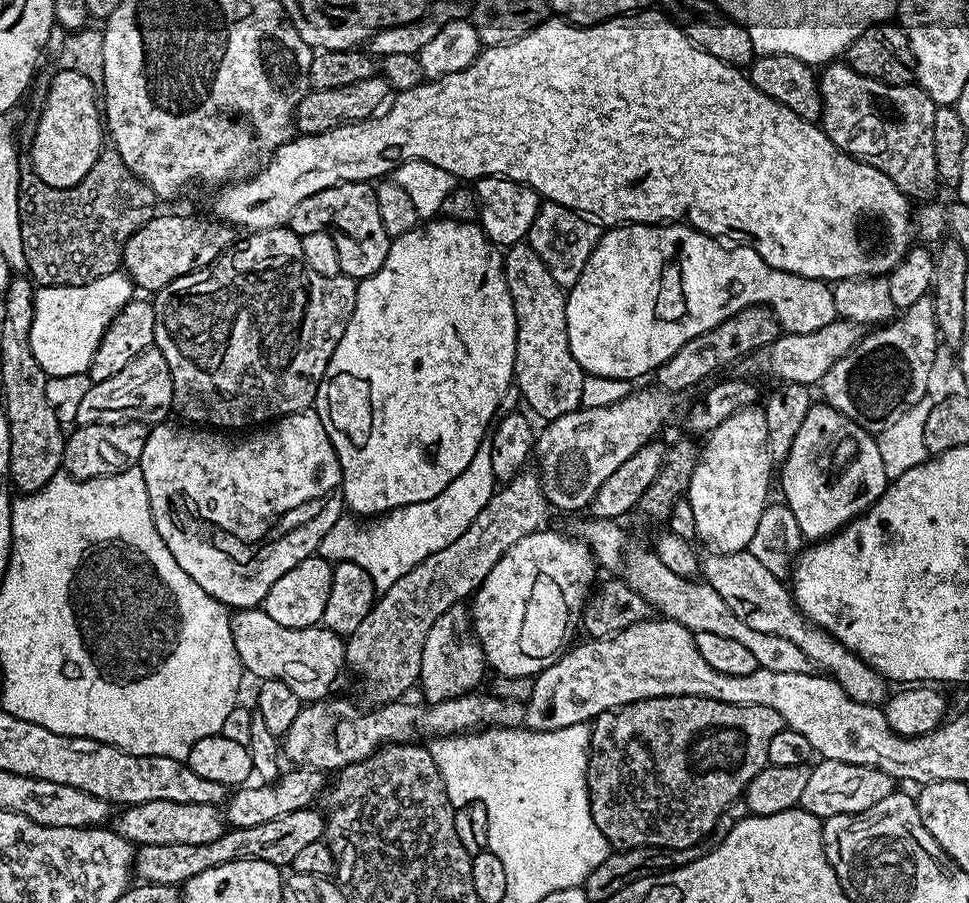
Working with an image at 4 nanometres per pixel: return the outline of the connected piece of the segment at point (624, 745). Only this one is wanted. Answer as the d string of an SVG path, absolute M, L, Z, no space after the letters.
M659 696L649 700L639 700L621 708L612 708L597 716L591 725L592 741L588 747L588 797L590 810L598 830L608 839L613 849L625 848L685 848L707 841L715 833L720 816L730 806L730 802L741 799L748 783L769 765L770 742L778 730L785 727L782 714L770 710L770 706L734 706L730 702L714 702L714 698L697 696Z

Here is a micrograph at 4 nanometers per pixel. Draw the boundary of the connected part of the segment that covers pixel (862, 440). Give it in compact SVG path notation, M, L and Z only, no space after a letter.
M823 402L813 403L798 434L794 434L788 457L778 468L778 488L780 484L784 491L783 503L790 510L801 537L808 542L824 540L846 527L888 489L889 483L886 466L882 466L882 454L878 454L876 436Z

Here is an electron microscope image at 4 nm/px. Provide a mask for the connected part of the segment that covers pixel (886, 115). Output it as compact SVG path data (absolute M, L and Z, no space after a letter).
M846 62L827 65L818 77L821 92L821 116L818 123L830 142L834 142L834 146L841 148L847 156L882 170L882 174L886 174L913 201L931 201L932 191L940 180L934 162L934 114L938 105L915 83L902 86L883 84L858 74Z

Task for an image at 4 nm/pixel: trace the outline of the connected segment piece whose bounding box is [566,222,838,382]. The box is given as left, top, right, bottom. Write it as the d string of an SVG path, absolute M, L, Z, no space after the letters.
M683 222L662 225L622 224L609 227L601 235L600 241L596 243L596 248L590 254L590 258L586 262L586 270L582 270L578 282L574 282L574 286L567 289L566 292L568 297L566 302L566 330L570 338L570 354L574 354L578 366L582 366L582 370L586 374L636 382L639 376L644 376L647 372L648 375L655 373L656 369L662 366L662 362L666 362L674 354L678 354L678 350L682 350L682 346L686 346L686 342L690 342L690 338L698 338L698 334L706 334L706 330L714 330L714 326L726 322L726 318L738 314L743 308L750 307L751 304L762 304L771 308L772 315L775 316L785 333L813 332L838 319L834 298L832 297L833 285L829 281L804 280L798 274L790 274L789 272L772 268L752 248L747 246L723 248L720 244L723 243L717 237L707 236L705 232L700 232Z

